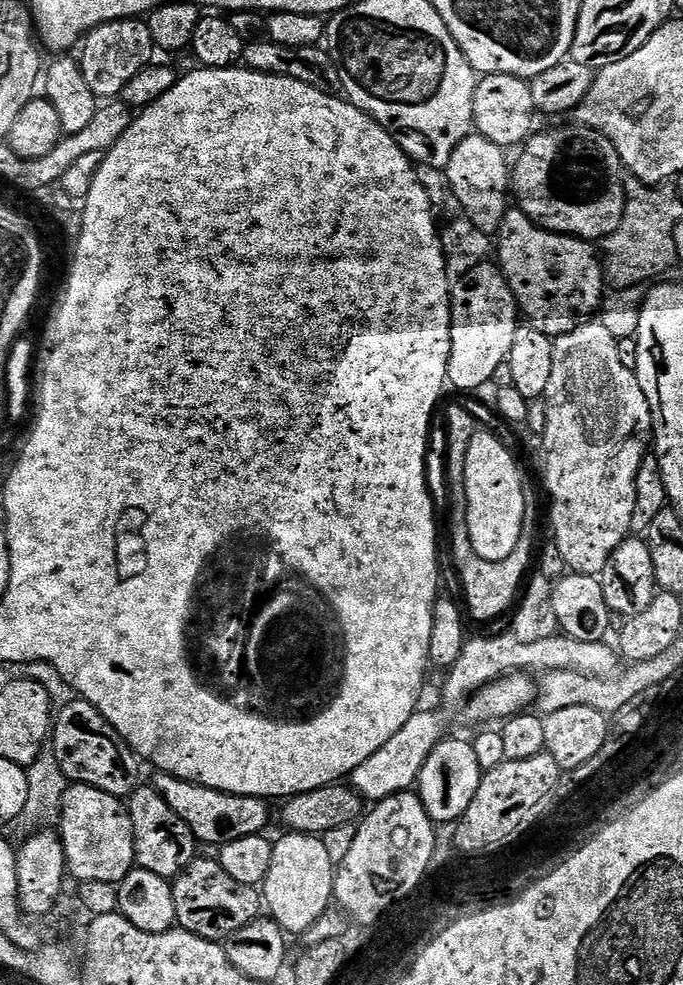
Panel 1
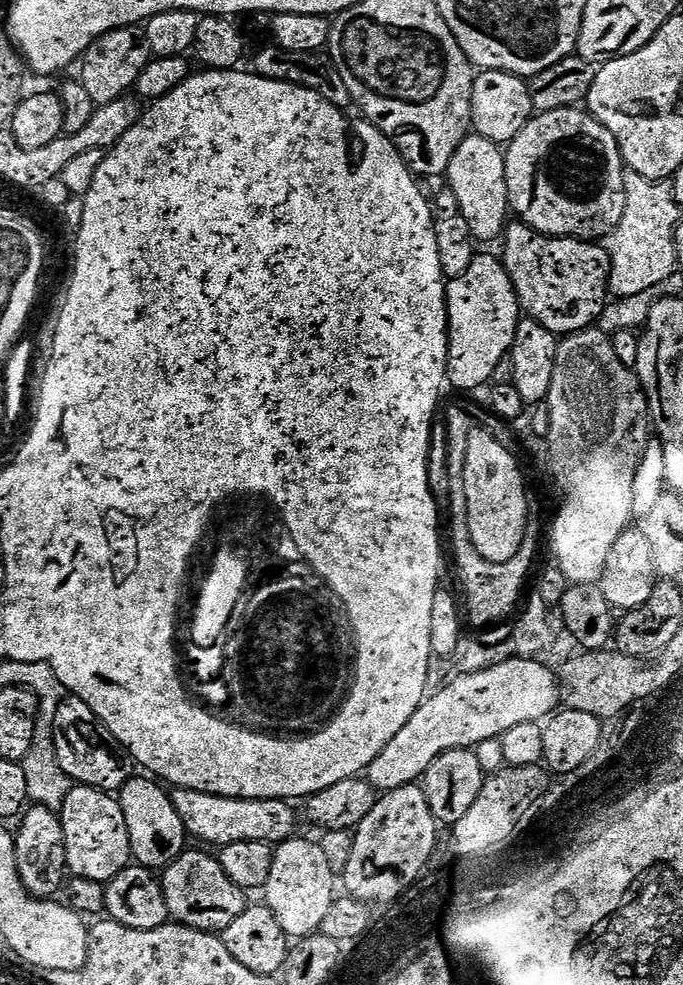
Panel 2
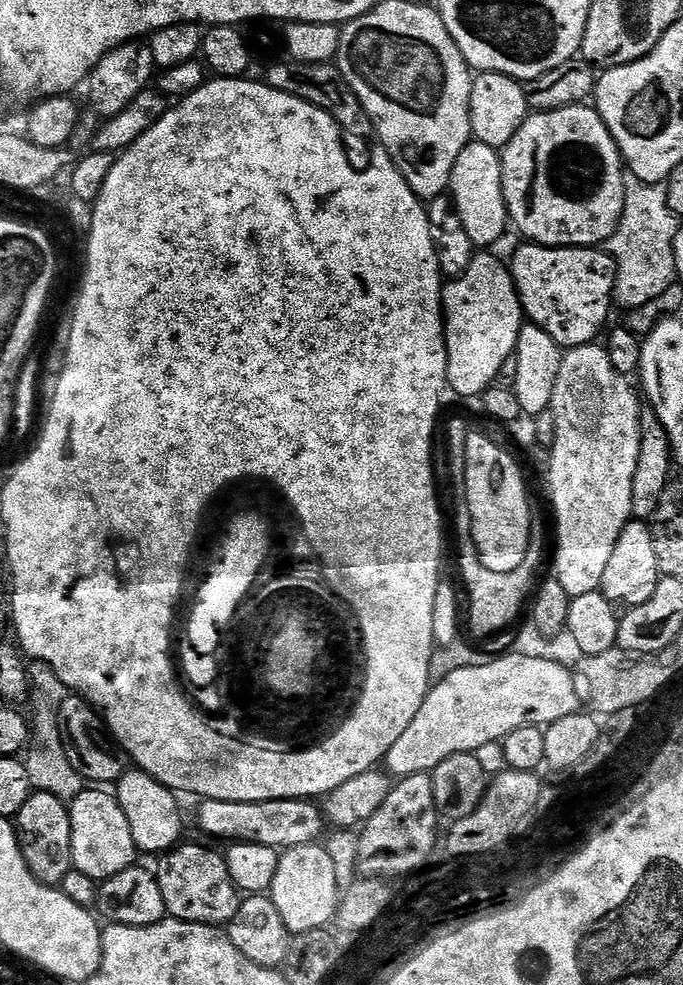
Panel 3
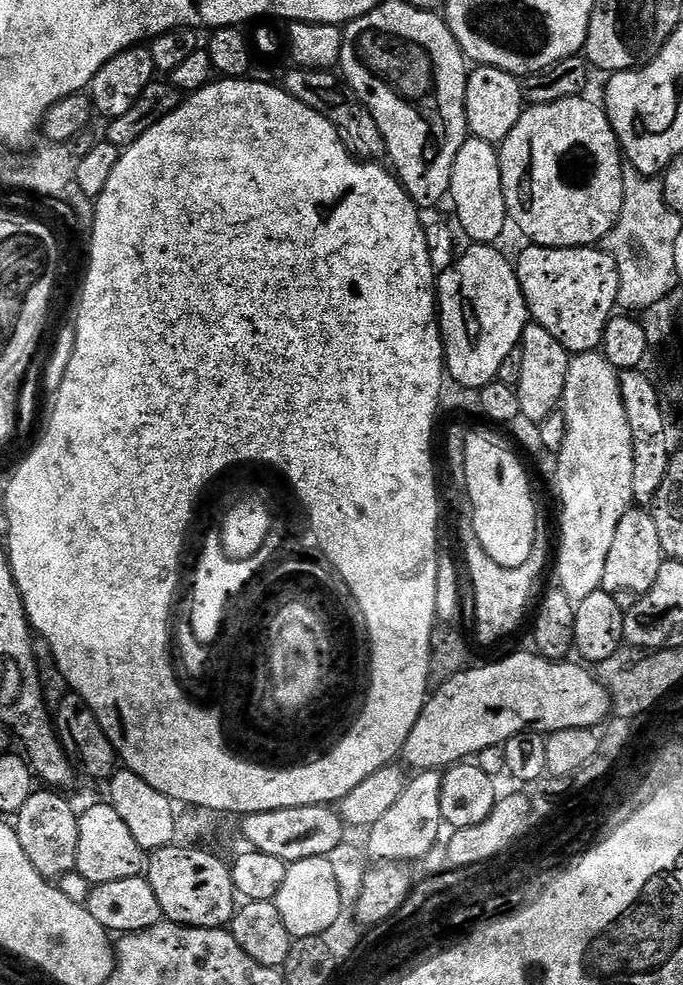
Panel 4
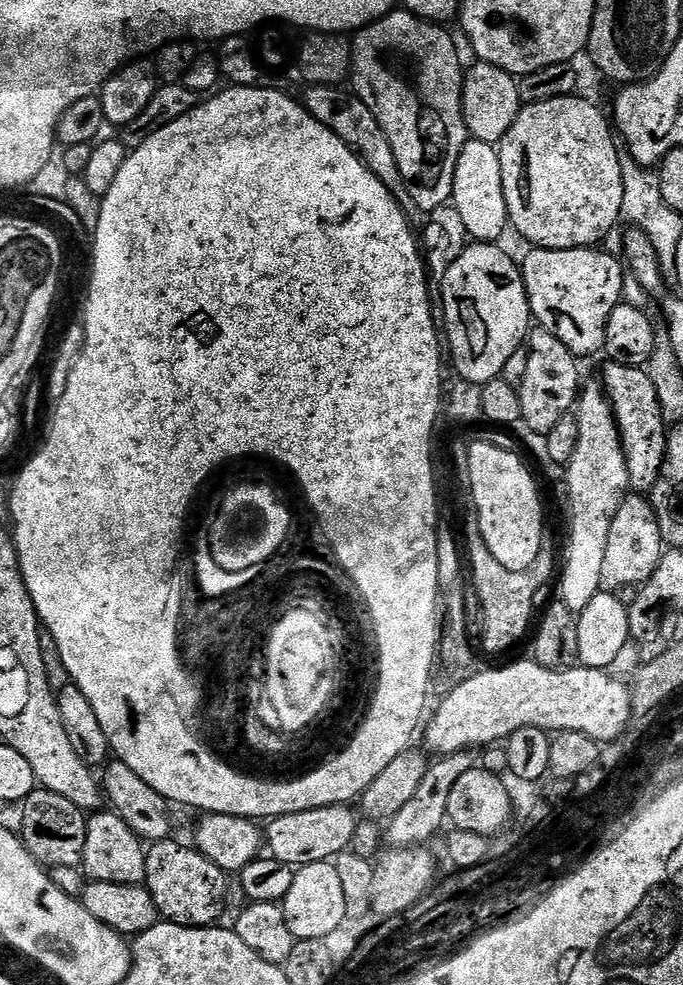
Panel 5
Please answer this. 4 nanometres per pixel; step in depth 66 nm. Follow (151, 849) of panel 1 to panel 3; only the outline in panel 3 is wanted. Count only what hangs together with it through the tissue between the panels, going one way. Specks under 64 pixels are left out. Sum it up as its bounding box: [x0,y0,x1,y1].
[114,770,184,854]

